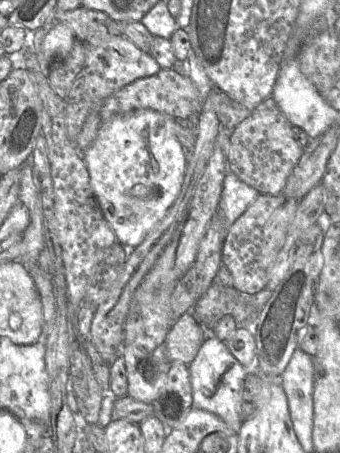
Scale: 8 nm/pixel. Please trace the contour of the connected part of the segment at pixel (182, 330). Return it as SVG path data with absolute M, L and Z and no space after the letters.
M192 310L183 314L174 323L165 341L171 363L182 362L189 365L209 335L210 332L199 324Z

